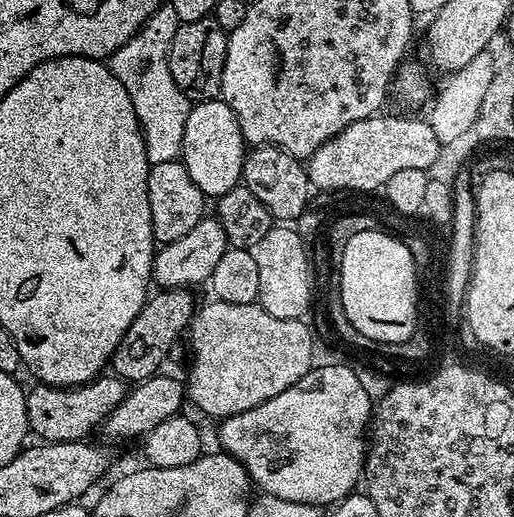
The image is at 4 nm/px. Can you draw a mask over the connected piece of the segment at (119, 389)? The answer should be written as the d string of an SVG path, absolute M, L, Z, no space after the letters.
M102 374L96 380L75 388L62 390L51 388L48 384L38 383L37 388L29 388L27 402L27 418L29 431L38 441L58 444L72 440L85 440L93 431L100 429L106 418L123 402L127 391L126 381L112 374Z

